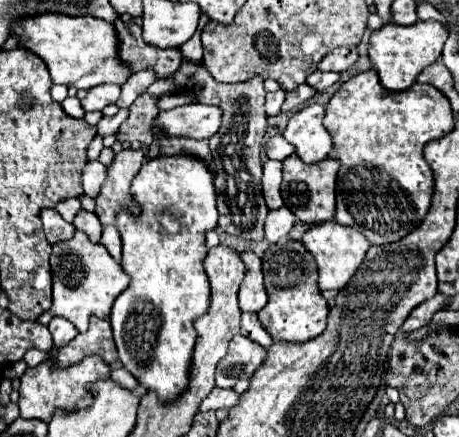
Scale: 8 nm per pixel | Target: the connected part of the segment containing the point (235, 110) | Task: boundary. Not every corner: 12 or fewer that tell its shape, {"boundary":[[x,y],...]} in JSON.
{"boundary":[[183,58],[167,78],[223,108],[209,138],[219,226],[263,240],[259,76],[221,84]]}

